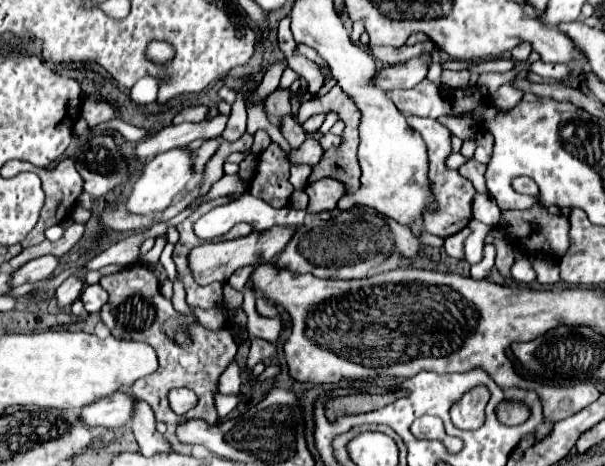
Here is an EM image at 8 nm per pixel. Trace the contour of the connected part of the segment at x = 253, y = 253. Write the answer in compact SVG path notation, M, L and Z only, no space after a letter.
M273 227L273 229L261 231L261 233L253 231L251 235L241 237L241 239L233 239L233 241L203 243L203 245L191 249L191 253L189 253L189 269L193 273L193 279L199 285L209 285L213 281L225 283L231 277L231 273L239 267L269 263L269 261L273 261L273 257L277 257L285 249L293 231L295 231L295 227Z

